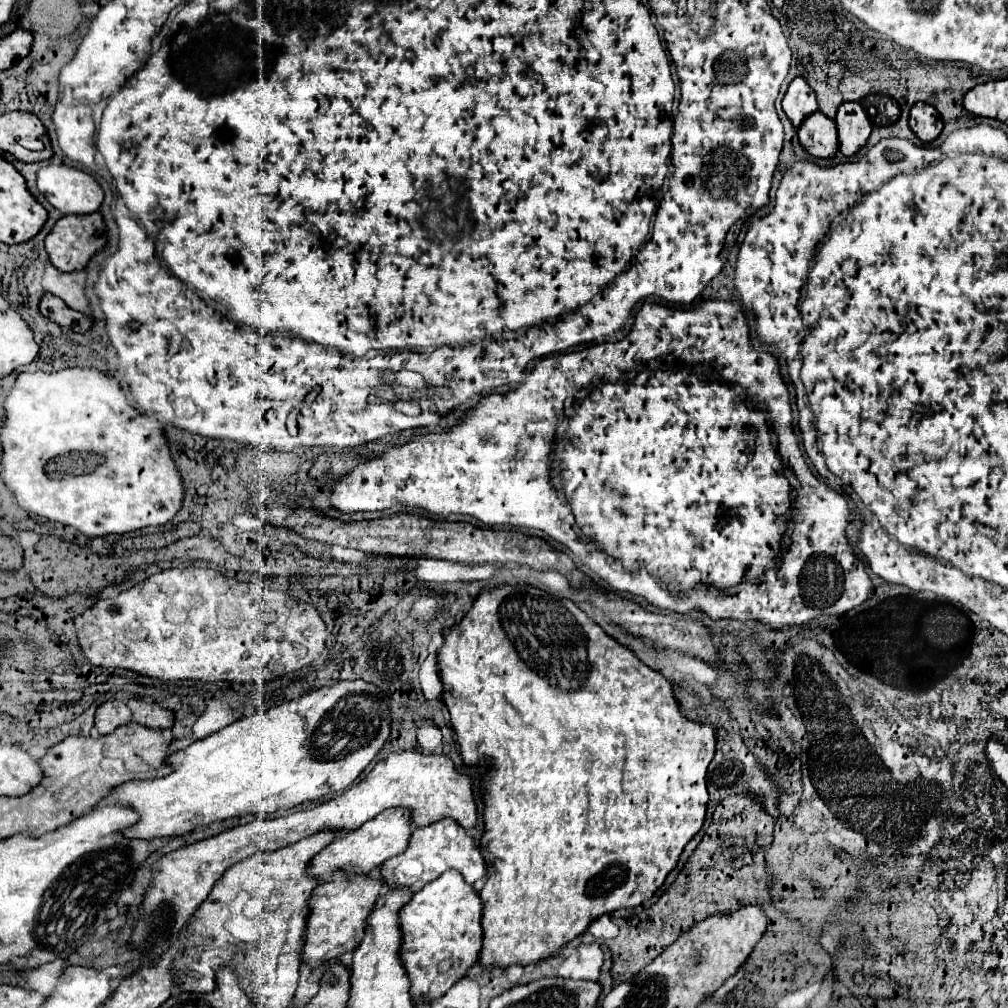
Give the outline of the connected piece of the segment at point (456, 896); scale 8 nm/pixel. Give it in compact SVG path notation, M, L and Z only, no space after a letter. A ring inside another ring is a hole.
M448 870L444 872L440 878L436 878L434 882L426 884L420 892L414 894L414 898L400 910L400 918L402 918L402 960L406 964L406 972L410 976L412 982L412 996L414 1002L418 1002L418 996L422 992L424 1000L436 1000L442 994L446 994L470 968L472 964L478 960L478 954L482 950L482 898L478 896L478 892L474 890L474 886L470 886L468 882L462 882L462 876L456 874L456 870Z

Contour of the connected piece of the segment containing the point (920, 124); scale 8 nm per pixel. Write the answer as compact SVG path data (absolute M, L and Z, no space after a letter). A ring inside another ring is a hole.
M918 102L912 106L910 110L910 130L922 140L922 142L932 142L940 136L942 132L942 118L938 114L938 110L926 102Z

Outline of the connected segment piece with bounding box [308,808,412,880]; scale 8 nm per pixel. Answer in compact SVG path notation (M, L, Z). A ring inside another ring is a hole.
M390 808L382 814L378 814L376 818L368 820L360 828L350 830L344 836L336 838L332 844L328 844L322 852L318 852L310 860L308 872L314 878L320 878L320 880L324 876L332 874L334 870L368 874L368 872L380 868L388 858L394 858L394 856L402 854L406 850L406 844L410 844L410 834L412 834L412 810L406 810L406 808L394 808L392 810Z

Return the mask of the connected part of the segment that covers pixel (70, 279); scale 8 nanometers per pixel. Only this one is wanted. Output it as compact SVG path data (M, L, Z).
M46 266L44 272L44 290L62 298L66 306L90 314L88 300L84 296L84 282L86 274L84 270L74 270L74 272L62 272L54 266Z

